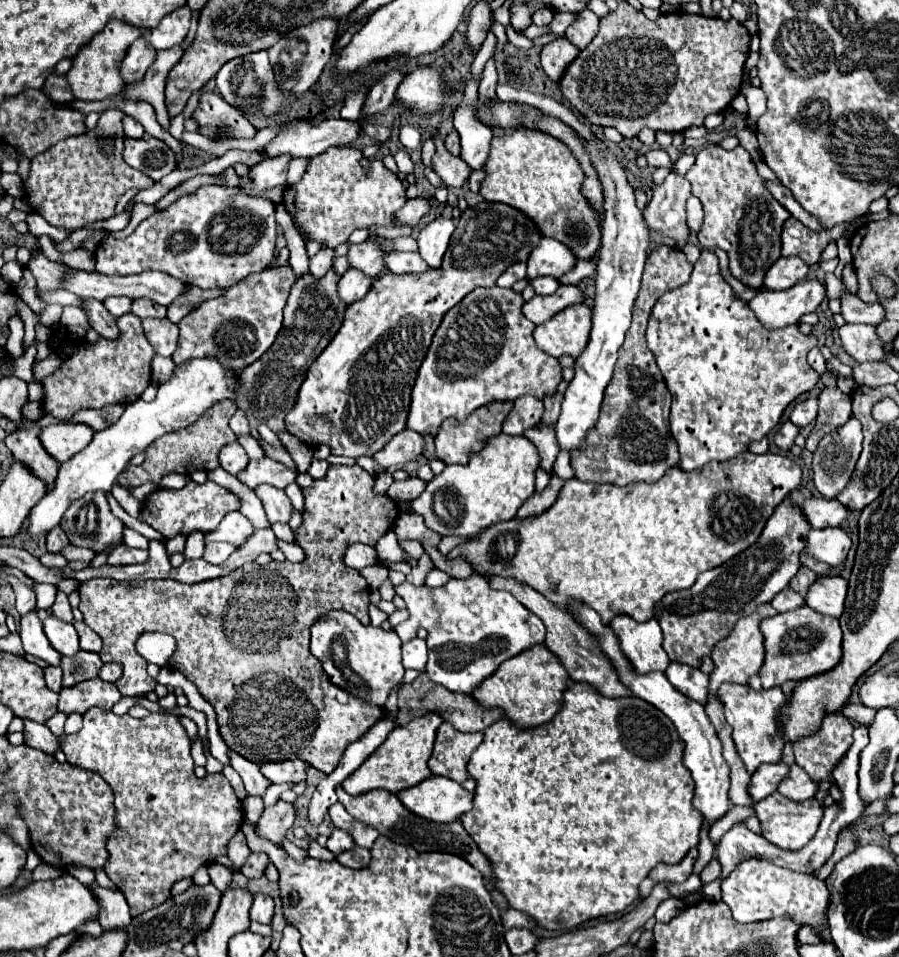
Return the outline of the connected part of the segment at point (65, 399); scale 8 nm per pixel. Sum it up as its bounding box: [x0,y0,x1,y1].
[43,314,155,422]

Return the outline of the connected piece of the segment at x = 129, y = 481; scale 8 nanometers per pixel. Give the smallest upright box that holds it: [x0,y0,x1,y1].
[117,400,237,488]

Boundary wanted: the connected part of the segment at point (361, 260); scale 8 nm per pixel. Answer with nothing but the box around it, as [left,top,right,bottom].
[347,236,389,278]

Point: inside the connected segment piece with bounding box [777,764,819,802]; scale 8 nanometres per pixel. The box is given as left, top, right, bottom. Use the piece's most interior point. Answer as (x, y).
(798, 786)

